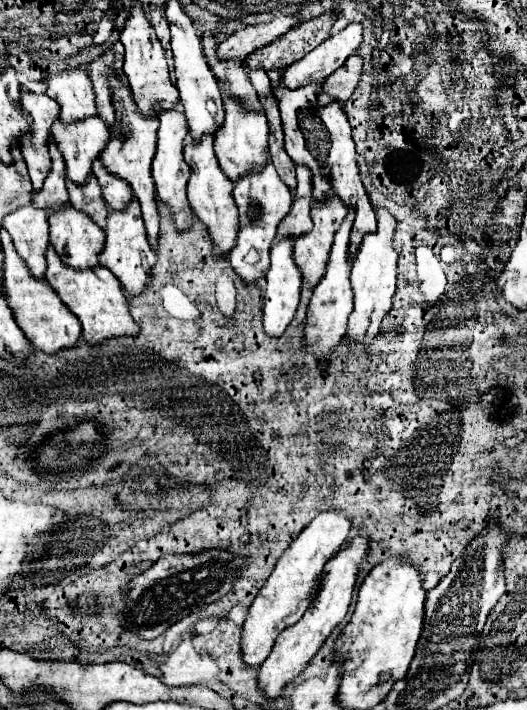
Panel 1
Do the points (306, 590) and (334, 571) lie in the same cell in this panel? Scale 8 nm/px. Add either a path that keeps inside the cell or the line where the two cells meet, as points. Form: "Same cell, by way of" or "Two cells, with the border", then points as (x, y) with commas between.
Two cells, with the border (289, 626), (296, 624), (303, 617), (307, 608), (310, 608), (313, 600), (317, 597), (325, 564), (346, 545), (351, 536)

